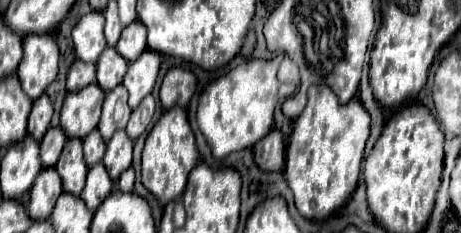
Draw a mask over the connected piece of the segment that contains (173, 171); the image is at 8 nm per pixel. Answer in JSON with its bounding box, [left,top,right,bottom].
[141,106,199,204]

